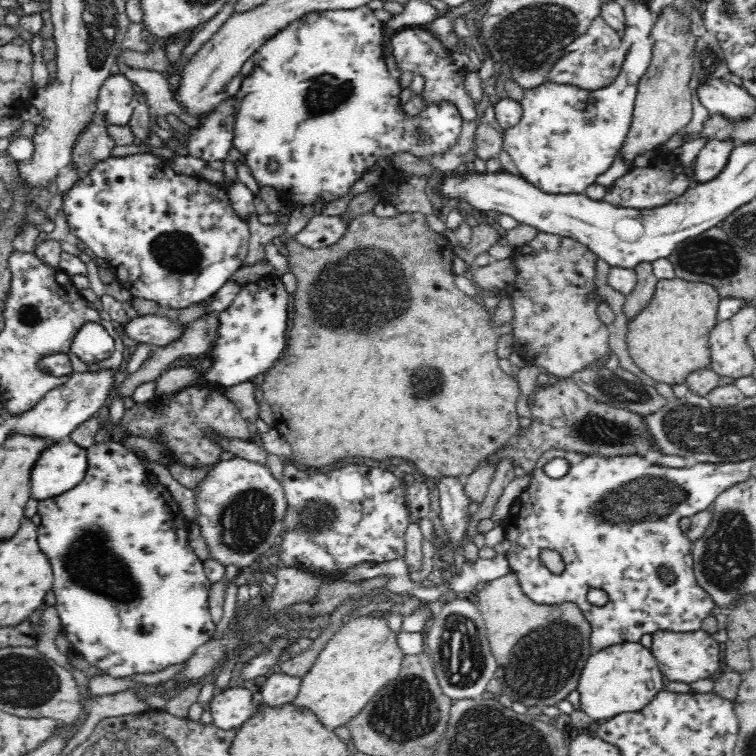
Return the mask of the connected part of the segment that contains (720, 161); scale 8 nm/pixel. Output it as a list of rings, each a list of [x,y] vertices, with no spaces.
[[[710,139],[699,151],[695,158],[695,167],[691,176],[688,175],[690,182],[694,184],[695,180],[700,183],[708,182],[715,176],[718,176],[719,172],[722,172],[722,168],[728,164],[728,158],[730,158],[730,152],[734,148],[734,141],[728,139],[727,141]]]

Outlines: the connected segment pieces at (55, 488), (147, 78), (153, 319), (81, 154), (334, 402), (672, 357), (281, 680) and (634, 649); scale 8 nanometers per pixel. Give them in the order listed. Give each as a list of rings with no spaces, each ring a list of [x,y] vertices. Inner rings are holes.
[[[72,442],[52,444],[32,468],[30,496],[41,501],[71,490],[82,480],[86,468],[86,450]]]
[[[121,55],[117,59],[120,73],[145,92],[145,98],[147,99],[144,103],[149,107],[151,116],[163,120],[168,114],[174,114],[190,128],[199,126],[197,117],[190,116],[186,110],[176,104],[175,97],[172,97],[170,82],[164,74],[154,72],[154,70],[129,68],[124,61],[120,62],[122,60]]]
[[[146,314],[131,318],[123,329],[128,338],[132,338],[138,343],[166,346],[166,344],[170,345],[171,342],[182,336],[184,326],[172,318]]]
[[[95,109],[94,111],[94,119],[80,131],[79,138],[73,146],[71,162],[76,164],[79,179],[86,176],[96,162],[110,158],[112,148],[117,145],[106,131],[109,124],[104,114]]]
[[[368,212],[362,216],[356,216],[346,228],[346,234],[337,243],[316,250],[298,243],[294,239],[294,235],[288,238],[286,246],[289,251],[287,256],[289,273],[295,275],[297,287],[292,295],[290,307],[287,348],[275,366],[268,370],[267,375],[263,378],[261,389],[263,400],[271,406],[274,418],[276,418],[274,428],[290,444],[299,467],[318,469],[314,466],[321,467],[338,462],[343,459],[342,456],[362,456],[362,458],[377,461],[403,458],[412,461],[425,475],[435,477],[437,480],[444,477],[465,478],[482,465],[489,455],[496,453],[517,435],[520,426],[519,416],[516,413],[516,402],[520,396],[520,389],[518,389],[515,377],[501,369],[500,358],[496,353],[498,338],[502,334],[512,333],[512,323],[508,321],[497,327],[492,326],[490,310],[456,287],[456,284],[453,283],[454,272],[451,268],[455,250],[442,233],[436,233],[426,226],[424,219],[424,215],[414,213],[398,213],[394,218],[380,218],[373,212]],[[342,304],[346,304],[348,310],[338,308]],[[418,370],[424,370],[424,376],[416,376]],[[294,388],[300,390],[304,396],[296,396]]]
[[[678,277],[658,281],[652,300],[629,320],[627,348],[636,366],[656,382],[684,384],[685,378],[711,364],[710,331],[717,326],[720,295],[716,287]]]
[[[272,673],[267,676],[266,683],[260,688],[260,695],[262,695],[260,704],[270,704],[270,707],[277,707],[292,703],[300,693],[300,680],[301,677]]]
[[[624,642],[595,651],[586,660],[577,684],[580,708],[598,722],[624,712],[638,712],[663,691],[662,676],[651,649],[640,642]]]

